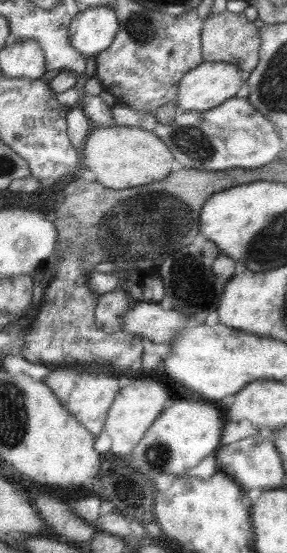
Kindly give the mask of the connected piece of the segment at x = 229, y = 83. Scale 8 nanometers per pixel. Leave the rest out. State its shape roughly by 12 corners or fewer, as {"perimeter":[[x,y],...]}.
{"perimeter":[[204,61],[181,79],[179,111],[209,111],[245,84],[236,65]]}

